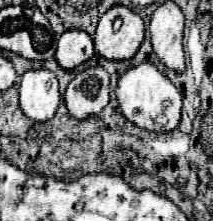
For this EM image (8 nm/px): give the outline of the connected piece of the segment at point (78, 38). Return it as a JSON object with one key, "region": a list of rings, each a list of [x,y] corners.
{"region":[[[79,29],[65,31],[61,35],[61,39],[57,43],[57,51],[55,51],[55,59],[67,71],[85,63],[93,55],[95,55],[95,51],[93,51],[91,35],[87,35],[85,31],[79,31]]]}

